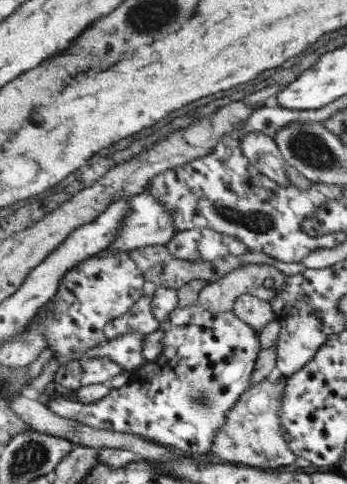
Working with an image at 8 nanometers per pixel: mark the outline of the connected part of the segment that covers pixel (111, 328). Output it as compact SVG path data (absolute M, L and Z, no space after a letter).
M149 295L144 296L128 313L117 320L110 321L105 326L105 335L109 340L115 340L119 336L139 330L143 336L147 337L153 332L157 332L161 327L161 322L153 314L153 301Z

